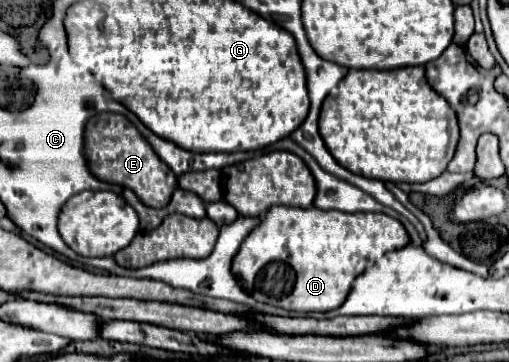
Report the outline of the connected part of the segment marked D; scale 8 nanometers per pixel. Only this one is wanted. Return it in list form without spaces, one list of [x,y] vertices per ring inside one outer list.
[[[272,206],[236,252],[232,260],[232,274],[236,276],[244,292],[252,294],[252,298],[258,302],[272,304],[292,312],[328,312],[344,302],[358,272],[372,264],[374,258],[380,258],[390,250],[406,246],[408,240],[410,238],[404,226],[386,214],[376,212],[346,214],[336,210],[320,210],[314,206],[312,208]]]

